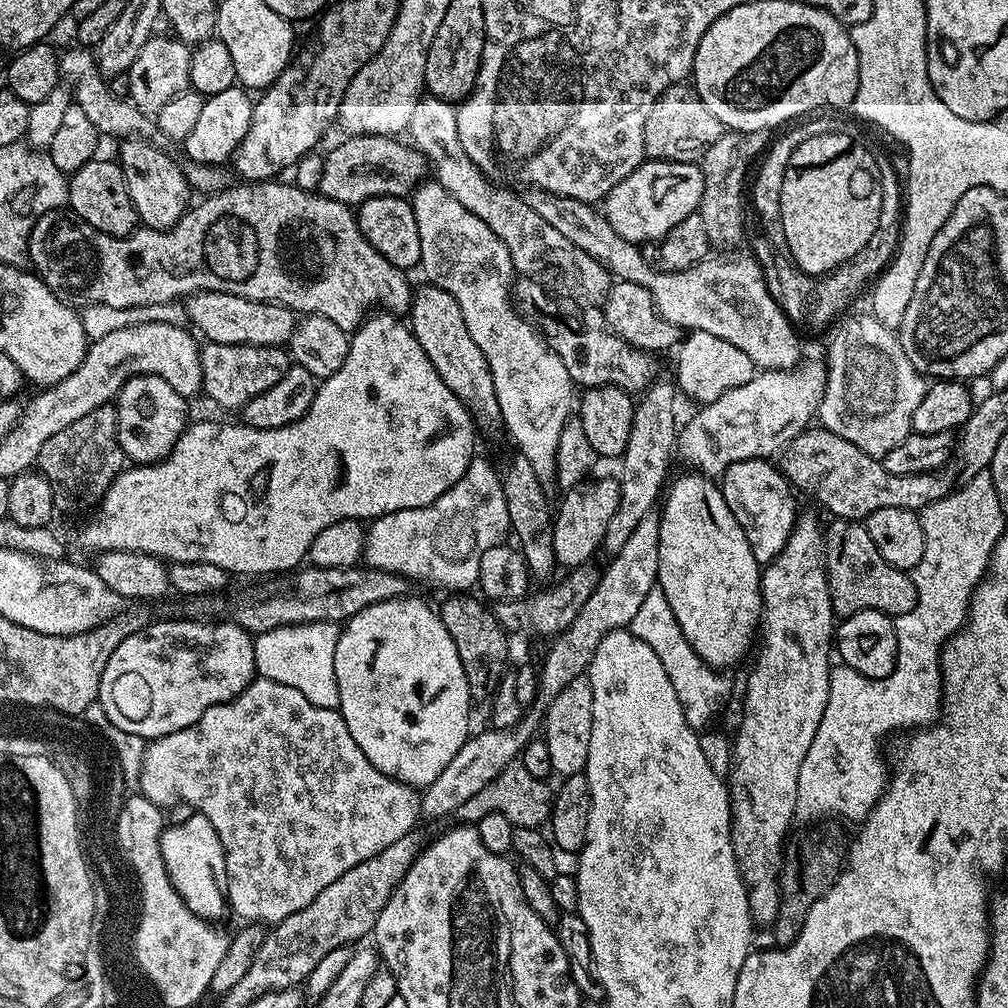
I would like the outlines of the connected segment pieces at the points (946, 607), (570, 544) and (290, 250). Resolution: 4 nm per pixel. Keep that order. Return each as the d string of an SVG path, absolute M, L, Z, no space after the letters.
M976 470L976 473L961 486L957 492L949 494L945 500L939 498L933 499L930 506L921 508L919 513L922 522L922 534L926 534L926 551L922 553L922 562L918 562L918 566L913 568L910 575L914 586L916 587L916 605L914 610L910 610L906 614L895 617L896 625L896 641L898 642L898 650L896 651L896 669L892 671L886 678L875 680L874 678L866 678L862 674L858 674L854 669L847 666L833 667L832 677L830 678L830 698L826 702L826 714L822 714L822 722L818 726L818 734L814 734L814 742L810 742L810 750L806 750L806 758L802 758L802 770L798 774L798 802L796 803L796 820L812 820L815 816L841 816L844 820L856 820L855 822L863 822L874 810L876 803L880 801L884 795L885 787L890 779L890 768L884 765L884 760L880 757L880 739L888 736L891 732L900 732L903 728L907 730L919 730L927 728L936 723L942 715L942 681L940 679L940 651L944 645L948 643L951 636L956 635L964 626L965 620L968 619L968 608L972 604L972 594L975 588L980 584L988 574L988 563L992 557L994 546L998 542L998 538L1006 531L1006 514L1000 505L998 494L994 490L994 482L992 481L991 471Z
M615 477L590 481L581 481L563 493L564 498L553 519L556 563L570 570L589 563L594 558L594 552L599 551L603 545L606 528L618 510L618 501L621 498L620 484Z
M279 179L258 180L255 182L236 182L224 189L223 192L214 192L203 197L200 205L189 207L179 222L166 230L154 230L143 226L137 227L129 236L111 236L102 234L102 230L94 230L85 220L68 210L47 212L34 222L28 239L28 264L34 269L37 276L43 280L50 291L59 300L72 305L77 310L83 310L90 304L102 306L118 306L119 308L137 308L138 306L150 306L151 304L170 304L181 298L193 296L195 292L229 292L238 294L247 300L265 300L271 304L284 304L296 314L309 316L321 316L330 318L334 326L338 326L343 332L353 333L366 317L373 311L383 310L393 314L404 314L412 307L413 285L408 285L405 269L391 264L386 257L378 254L370 242L362 234L362 230L356 221L356 213L351 207L342 202L334 202L330 198L320 195L319 191L307 192L296 187L295 183L279 184Z

